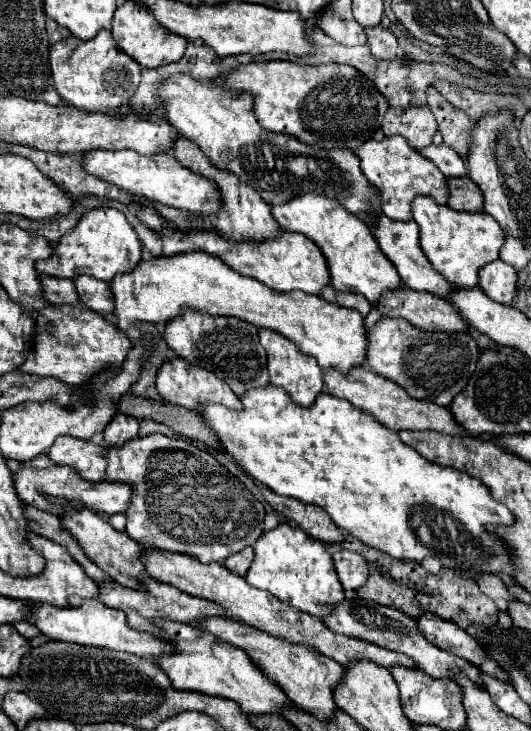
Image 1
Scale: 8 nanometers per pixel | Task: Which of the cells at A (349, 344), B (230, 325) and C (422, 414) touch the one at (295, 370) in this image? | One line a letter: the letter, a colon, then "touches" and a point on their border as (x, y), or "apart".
A: touches (294, 345)
B: touches (266, 355)
C: touches (323, 379)

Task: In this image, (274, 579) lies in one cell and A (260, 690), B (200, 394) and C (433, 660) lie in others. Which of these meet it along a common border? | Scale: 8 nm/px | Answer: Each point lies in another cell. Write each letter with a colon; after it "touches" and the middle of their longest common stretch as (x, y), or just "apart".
A: apart
B: apart
C: touches (335, 607)

